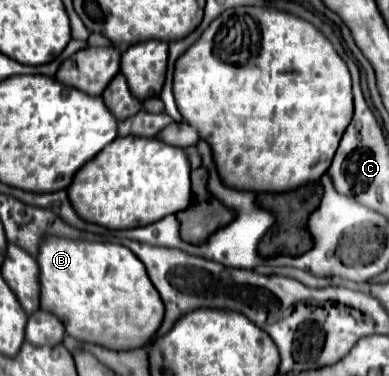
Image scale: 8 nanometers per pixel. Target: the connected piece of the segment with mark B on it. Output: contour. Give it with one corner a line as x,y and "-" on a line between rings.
46,238
38,254
40,266
40,308
54,314
66,328
66,334
74,340
98,344
108,350
134,350
144,348
156,334
164,320
164,304
158,290
152,286
144,264
122,244
110,242
86,242
86,240
64,240

